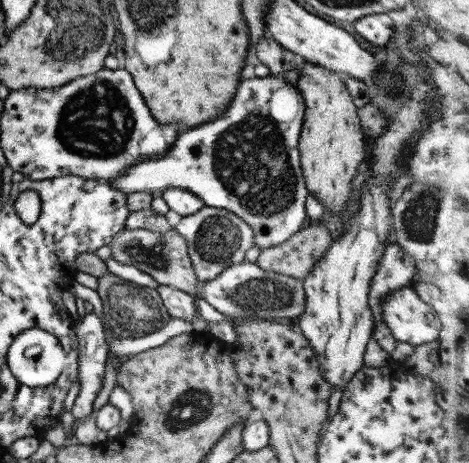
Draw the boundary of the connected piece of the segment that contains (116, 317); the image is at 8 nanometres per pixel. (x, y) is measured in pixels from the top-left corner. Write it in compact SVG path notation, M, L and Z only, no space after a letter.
M111 273L96 278L95 289L101 300L101 312L105 316L105 326L117 336L137 339L161 329L170 315L167 313L156 289L144 287L117 277Z

